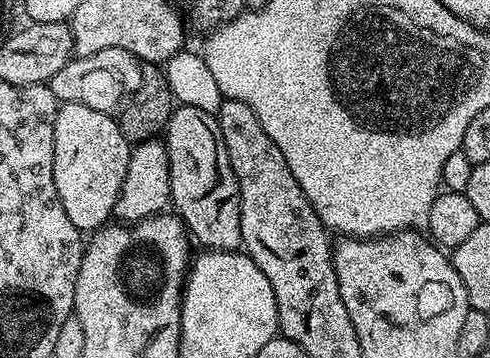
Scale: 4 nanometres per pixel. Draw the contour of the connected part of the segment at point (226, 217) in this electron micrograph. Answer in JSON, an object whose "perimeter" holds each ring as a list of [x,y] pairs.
{"perimeter":[[[178,106],[170,116],[164,133],[170,167],[170,198],[173,211],[186,226],[187,233],[202,243],[203,249],[212,252],[236,252],[242,248],[240,234],[240,190],[232,162],[228,162],[228,150],[220,134],[218,117],[208,110],[196,110],[196,106]]]}

